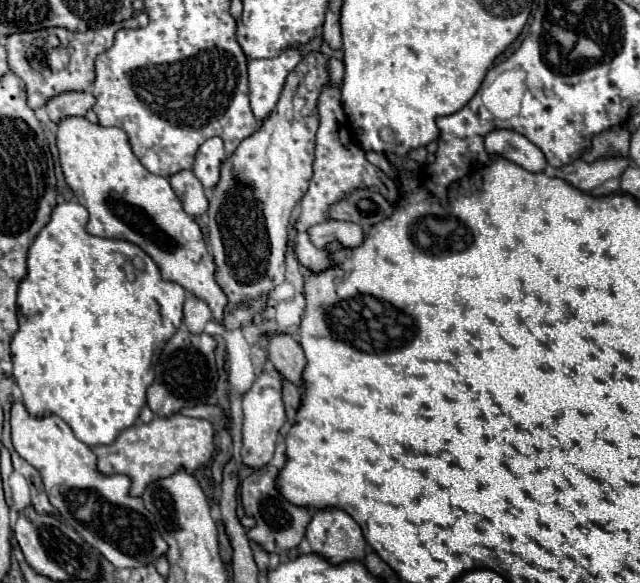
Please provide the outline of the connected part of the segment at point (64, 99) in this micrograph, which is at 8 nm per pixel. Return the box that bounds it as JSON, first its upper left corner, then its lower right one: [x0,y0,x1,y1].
[46,92,94,122]

